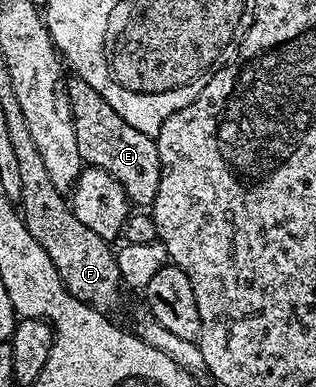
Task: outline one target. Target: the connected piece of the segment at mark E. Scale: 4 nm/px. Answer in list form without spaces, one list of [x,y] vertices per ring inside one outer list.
[[[77,78],[71,80],[70,85],[68,83],[65,85],[64,93],[69,100],[76,141],[83,161],[89,167],[99,168],[112,174],[112,178],[116,178],[116,182],[120,182],[120,186],[124,186],[126,197],[130,200],[131,205],[153,205],[156,190],[160,186],[160,154],[155,137],[140,134],[140,130],[136,130],[136,126],[128,126],[128,122],[124,122],[124,118],[120,118],[120,114],[116,114],[116,110],[112,110],[112,106],[108,106],[108,102],[104,102],[104,98],[100,94],[96,94],[96,90],[92,90],[92,86],[88,86],[88,82]]]

